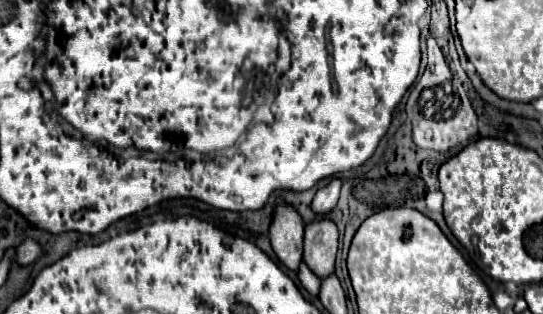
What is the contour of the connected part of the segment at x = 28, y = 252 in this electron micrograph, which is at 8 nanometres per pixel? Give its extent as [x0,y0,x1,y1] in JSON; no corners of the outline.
[16,238,40,266]

